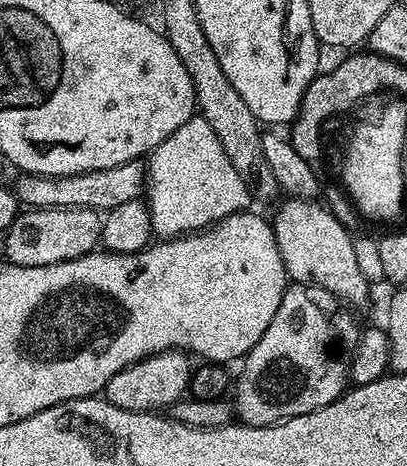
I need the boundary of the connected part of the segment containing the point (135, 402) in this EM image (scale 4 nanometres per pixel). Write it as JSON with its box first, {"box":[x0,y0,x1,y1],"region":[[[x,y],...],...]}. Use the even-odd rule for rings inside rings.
{"box":[104,349,192,413],"region":[[[167,349],[164,353],[154,353],[142,361],[134,361],[128,367],[116,371],[112,379],[108,379],[104,390],[105,400],[124,411],[152,413],[169,410],[189,390],[192,372],[189,360],[191,358],[185,352]]]}

